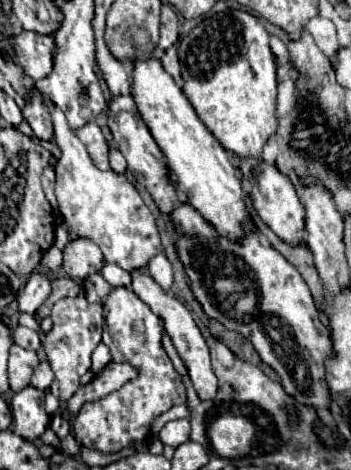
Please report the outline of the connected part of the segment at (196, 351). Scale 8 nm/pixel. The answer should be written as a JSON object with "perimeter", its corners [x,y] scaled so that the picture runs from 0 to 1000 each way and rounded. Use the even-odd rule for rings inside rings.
{"perimeter":[[[379,577],[379,585],[385,585],[385,594],[379,594],[379,602],[373,602],[379,623],[385,623],[402,640],[413,640],[413,645],[430,653],[430,662],[447,666],[447,670],[470,683],[470,704],[476,704],[476,713],[487,717],[487,726],[493,726],[493,734],[499,734],[499,743],[504,743],[504,755],[521,764],[521,777],[527,777],[533,789],[538,789],[544,815],[550,815],[550,823],[556,823],[556,832],[561,832],[561,840],[567,840],[567,849],[573,849],[573,853],[601,853],[601,849],[613,849],[613,840],[618,840],[618,802],[613,802],[613,794],[607,794],[607,785],[601,785],[595,738],[590,738],[584,721],[573,717],[567,696],[556,691],[544,666],[538,666],[538,662],[527,657],[527,649],[510,645],[487,623],[470,623],[425,585],[407,585],[407,581],[396,581],[396,577]]]}

